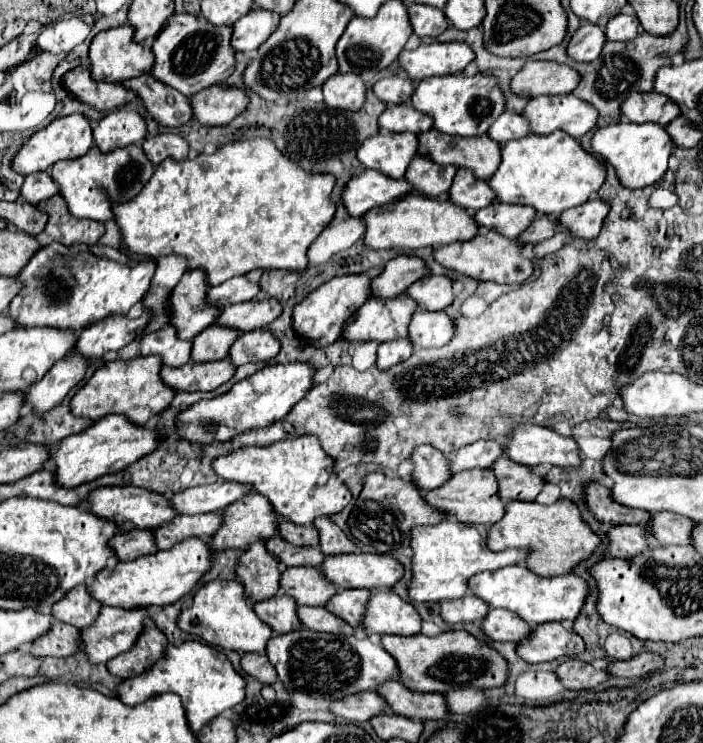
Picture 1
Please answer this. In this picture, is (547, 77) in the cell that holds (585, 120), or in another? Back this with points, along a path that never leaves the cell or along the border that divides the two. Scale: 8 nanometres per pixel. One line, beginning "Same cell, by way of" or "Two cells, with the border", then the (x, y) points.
Two cells, with the border (529, 99), (536, 98), (537, 96), (556, 96), (561, 94), (573, 93)

